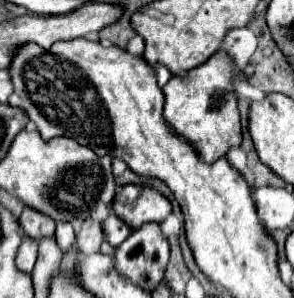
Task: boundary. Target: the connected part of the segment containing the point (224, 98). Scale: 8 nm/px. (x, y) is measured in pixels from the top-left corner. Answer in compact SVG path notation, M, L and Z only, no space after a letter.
M218 52L204 66L186 72L186 76L172 76L164 86L166 122L198 148L204 162L214 162L224 156L228 148L240 146L242 142L238 94L234 90L234 82L240 78L248 80L248 74L236 66L228 52Z

